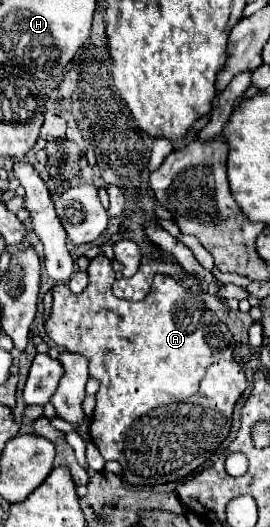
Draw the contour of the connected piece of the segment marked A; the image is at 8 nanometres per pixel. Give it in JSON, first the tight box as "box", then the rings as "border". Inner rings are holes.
{"box":[46,256,248,484],"border":[[[96,256],[90,262],[88,278],[90,282],[82,294],[72,294],[66,284],[56,284],[46,334],[68,352],[82,354],[90,364],[90,378],[100,382],[90,420],[92,442],[104,460],[120,462],[128,484],[168,484],[190,476],[218,452],[230,434],[234,406],[248,386],[242,368],[232,358],[234,338],[230,330],[206,304],[170,276],[156,274],[150,296],[140,302],[116,300],[112,294],[114,270],[106,256]]]}

